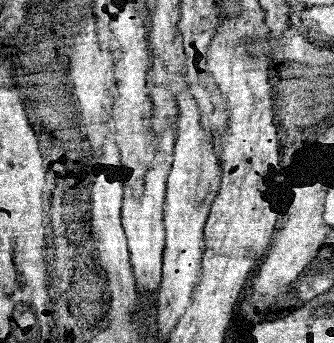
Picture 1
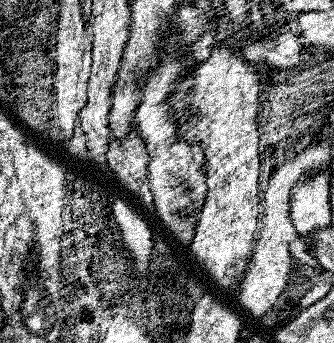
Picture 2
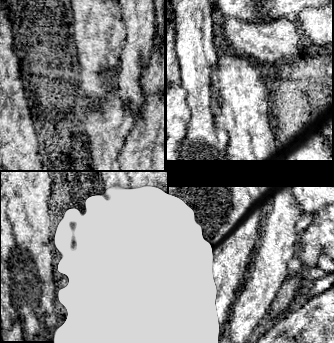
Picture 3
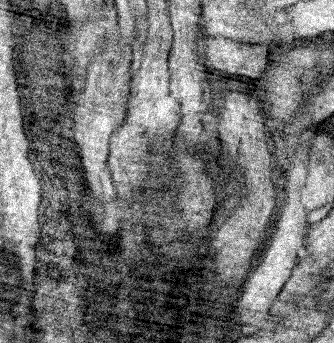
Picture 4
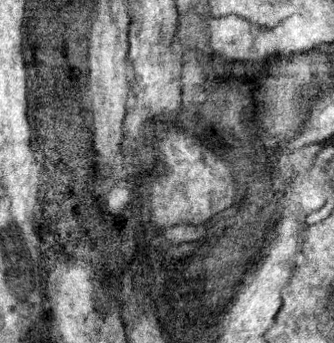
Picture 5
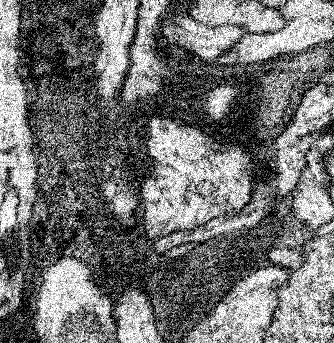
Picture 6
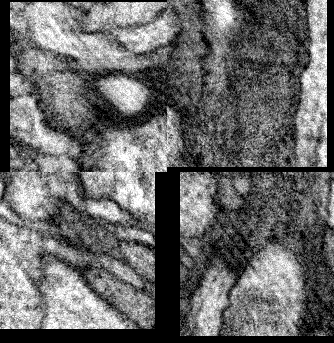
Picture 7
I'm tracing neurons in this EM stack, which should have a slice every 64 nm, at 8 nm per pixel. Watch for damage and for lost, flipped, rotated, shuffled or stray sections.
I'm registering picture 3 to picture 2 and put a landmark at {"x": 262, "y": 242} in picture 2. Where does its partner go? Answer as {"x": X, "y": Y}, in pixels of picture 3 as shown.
{"x": 273, "y": 218}

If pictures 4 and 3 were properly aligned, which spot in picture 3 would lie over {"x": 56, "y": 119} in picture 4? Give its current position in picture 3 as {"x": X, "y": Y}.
{"x": 65, "y": 110}

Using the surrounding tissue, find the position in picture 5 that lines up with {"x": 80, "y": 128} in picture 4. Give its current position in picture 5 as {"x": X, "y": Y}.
{"x": 91, "y": 113}

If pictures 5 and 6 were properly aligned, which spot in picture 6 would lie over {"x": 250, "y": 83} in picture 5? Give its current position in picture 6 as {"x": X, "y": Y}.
{"x": 250, "y": 82}

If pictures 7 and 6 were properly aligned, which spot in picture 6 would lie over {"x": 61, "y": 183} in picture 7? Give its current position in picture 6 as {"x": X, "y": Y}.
{"x": 273, "y": 198}

